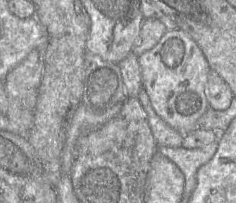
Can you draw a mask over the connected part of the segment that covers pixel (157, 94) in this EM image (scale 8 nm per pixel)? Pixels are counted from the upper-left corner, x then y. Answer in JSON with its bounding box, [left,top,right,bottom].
[138,31,210,135]

